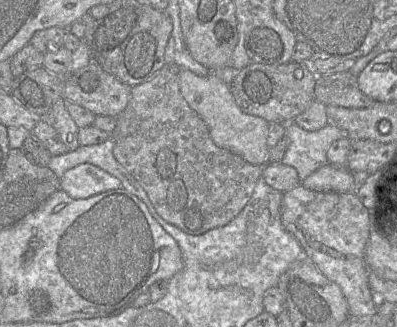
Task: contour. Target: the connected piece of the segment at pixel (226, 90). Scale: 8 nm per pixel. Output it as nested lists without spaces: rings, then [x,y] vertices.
[[[181,69],[179,84],[184,99],[205,122],[213,141],[219,147],[230,150],[252,165],[265,166],[269,163],[269,122],[244,113],[235,102],[229,86],[217,73],[210,72],[206,76],[199,76],[188,69]]]

